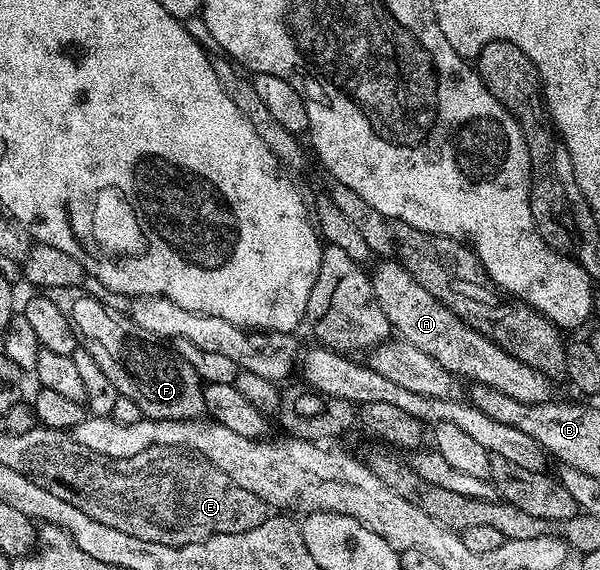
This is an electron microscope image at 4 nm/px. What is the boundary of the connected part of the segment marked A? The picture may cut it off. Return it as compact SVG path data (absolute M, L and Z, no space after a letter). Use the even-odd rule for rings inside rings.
M378 260L372 266L371 280L375 299L379 299L379 307L383 307L383 315L387 315L392 332L400 340L412 343L414 347L419 347L419 351L431 355L431 359L435 359L435 363L439 363L439 367L447 367L447 371L451 371L456 377L462 378L466 382L495 387L495 391L503 391L503 395L511 395L511 399L519 399L519 403L543 403L554 400L554 378L515 359L515 355L503 351L503 347L496 345L490 337L475 331L475 327L471 327L458 313L452 313L442 301L435 299L435 295L431 295L431 291L427 291L427 287L419 284L400 260Z

